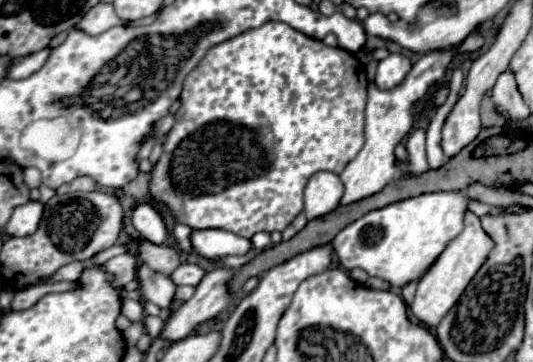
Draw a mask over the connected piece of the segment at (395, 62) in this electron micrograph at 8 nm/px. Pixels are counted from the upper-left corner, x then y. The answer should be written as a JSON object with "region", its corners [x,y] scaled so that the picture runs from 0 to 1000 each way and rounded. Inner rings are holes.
{"region":[[[735,146],[724,163],[709,169],[702,224],[713,246],[735,246],[735,240],[743,240],[743,229],[754,229],[758,207],[769,191],[773,191],[773,174],[765,157],[750,152],[750,146]]]}

